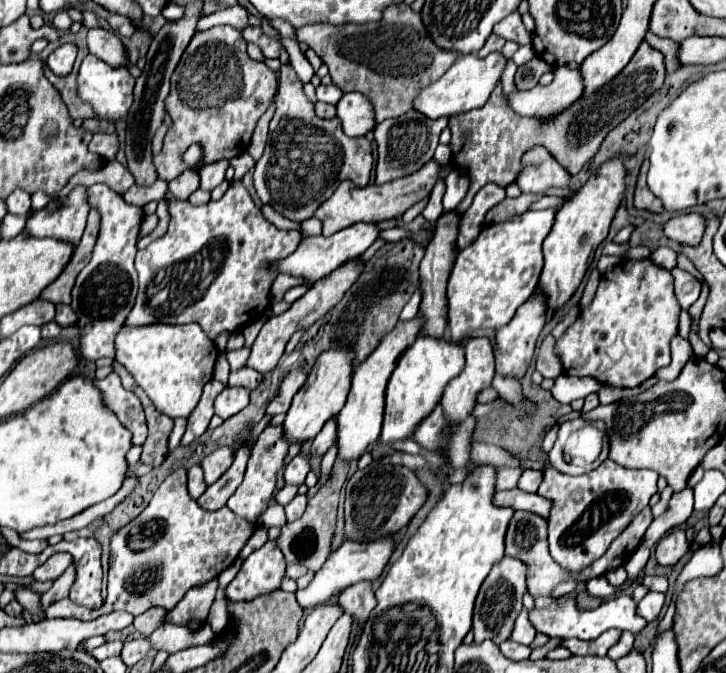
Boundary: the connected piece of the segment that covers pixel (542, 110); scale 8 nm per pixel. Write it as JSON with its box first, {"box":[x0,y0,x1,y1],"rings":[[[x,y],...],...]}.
{"box":[503,61,583,123],"rings":[[[513,61],[507,63],[505,67],[505,79],[503,79],[503,93],[507,97],[507,103],[511,105],[511,109],[521,115],[521,117],[535,117],[539,119],[541,123],[543,121],[551,121],[555,119],[559,113],[563,113],[567,107],[571,107],[571,103],[575,103],[581,93],[583,93],[583,79],[579,75],[579,69],[569,69],[569,67],[555,67],[555,77],[549,85],[541,85],[537,83],[533,89],[527,89],[527,91],[521,91],[517,85],[515,85],[515,71],[517,71],[517,65]]]}

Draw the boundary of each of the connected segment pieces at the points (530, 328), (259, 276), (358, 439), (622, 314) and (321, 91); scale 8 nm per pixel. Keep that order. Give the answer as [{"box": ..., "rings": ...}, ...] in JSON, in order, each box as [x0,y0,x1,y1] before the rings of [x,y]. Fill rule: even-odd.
[{"box":[493,293,545,379],"rings":[[[537,293],[527,303],[523,303],[523,307],[519,307],[519,311],[515,313],[515,319],[511,319],[511,323],[507,327],[497,331],[493,353],[495,353],[495,371],[499,375],[513,377],[513,379],[521,379],[525,375],[525,371],[533,359],[535,343],[541,335],[543,325],[545,325],[545,305],[543,305],[543,297]],[[529,307],[535,307],[535,309],[529,309]]]},{"box":[125,181,301,339],"rings":[[[231,181],[227,193],[225,193],[219,201],[209,201],[209,203],[199,205],[199,207],[191,205],[189,201],[171,199],[171,193],[167,193],[167,199],[169,199],[169,213],[171,213],[171,223],[169,223],[167,233],[165,233],[161,239],[153,241],[149,247],[137,251],[135,267],[137,267],[137,273],[139,273],[139,293],[137,293],[135,307],[131,309],[131,313],[129,313],[129,317],[125,319],[125,323],[127,323],[127,325],[149,325],[149,323],[191,323],[191,321],[195,321],[195,323],[199,323],[199,325],[203,327],[203,331],[205,331],[211,339],[215,339],[221,331],[239,329],[241,325],[249,323],[253,317],[261,315],[261,313],[269,307],[269,289],[271,289],[271,283],[273,283],[273,279],[275,279],[275,273],[271,275],[271,273],[267,271],[267,265],[269,265],[271,261],[277,261],[277,259],[283,259],[283,257],[291,255],[291,253],[297,249],[297,243],[299,243],[299,239],[301,239],[301,233],[299,233],[299,231],[281,231],[281,229],[277,229],[273,223],[269,223],[269,221],[261,215],[259,207],[253,203],[249,191],[243,187],[241,181]]]},{"box":[337,317,423,463],"rings":[[[415,317],[413,321],[407,321],[407,323],[399,321],[399,325],[383,337],[379,347],[353,373],[353,385],[351,385],[347,403],[343,405],[343,409],[337,415],[337,457],[341,461],[345,461],[345,463],[357,461],[367,451],[367,447],[371,443],[375,443],[377,437],[381,435],[385,389],[387,389],[389,377],[391,377],[401,353],[417,339],[421,325],[423,325],[423,321],[419,317]]]},{"box":[555,259,681,387],"rings":[[[627,259],[601,277],[593,303],[587,309],[583,309],[577,321],[567,329],[567,333],[561,339],[557,339],[555,351],[561,355],[563,369],[567,375],[579,375],[579,377],[591,375],[607,385],[635,387],[645,379],[649,379],[659,367],[665,367],[671,361],[669,341],[677,335],[679,313],[681,305],[673,291],[671,273],[649,259],[641,261]]]},{"box":[315,83,341,103],"rings":[[[333,83],[331,85],[319,85],[317,89],[315,89],[315,95],[317,95],[317,99],[319,101],[325,101],[325,103],[337,103],[339,99],[341,99],[341,89],[339,87],[335,87]]]}]

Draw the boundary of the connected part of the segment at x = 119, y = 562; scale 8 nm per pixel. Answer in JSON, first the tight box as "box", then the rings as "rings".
{"box":[45,473,255,621],"rings":[[[171,473],[161,483],[145,511],[111,539],[111,567],[108,570],[105,603],[91,610],[75,605],[71,599],[61,599],[51,603],[45,613],[48,618],[72,617],[91,621],[115,609],[141,615],[149,607],[161,605],[169,611],[187,589],[201,585],[227,569],[233,559],[237,559],[253,531],[255,525],[239,519],[239,515],[235,515],[229,507],[203,511],[203,507],[199,507],[199,503],[187,493],[187,473]]]}

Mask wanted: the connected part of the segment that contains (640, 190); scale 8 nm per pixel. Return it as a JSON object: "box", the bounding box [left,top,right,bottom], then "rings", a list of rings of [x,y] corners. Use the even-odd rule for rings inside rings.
{"box":[635,159,663,211],"rings":[[[647,159],[643,161],[641,165],[641,171],[639,171],[639,177],[637,177],[637,187],[635,187],[635,207],[639,209],[649,209],[649,211],[663,211],[663,203],[661,199],[655,199],[655,195],[651,195],[649,187],[647,187],[647,181],[645,181],[645,175],[647,175]]]}

